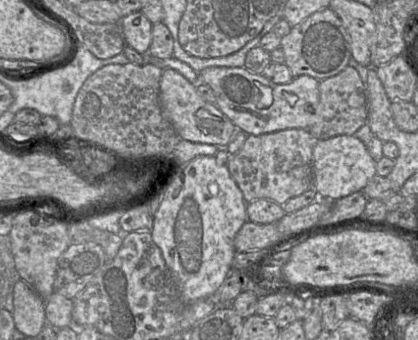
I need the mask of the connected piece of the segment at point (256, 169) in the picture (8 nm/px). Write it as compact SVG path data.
M297 128L280 130L262 135L248 135L241 150L235 155L231 155L230 160L227 163L227 167L230 175L242 191L244 199L247 203L252 202L256 199L269 199L283 206L289 199L299 196L307 191L309 188L313 187L312 157L313 148L317 144L317 142L318 140L308 130Z

